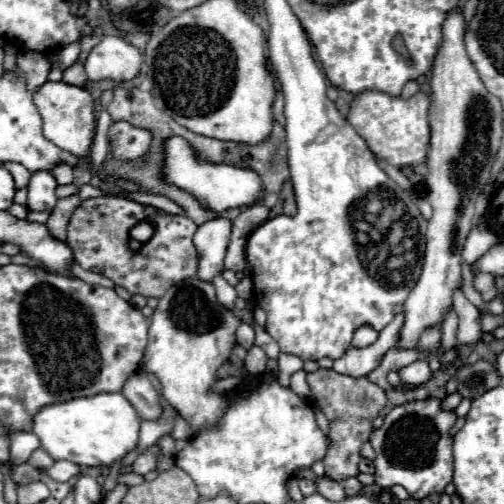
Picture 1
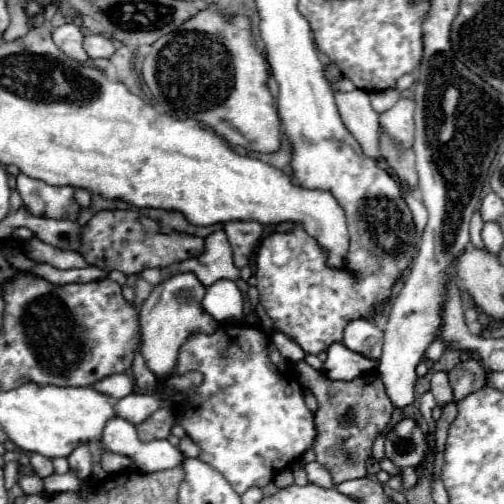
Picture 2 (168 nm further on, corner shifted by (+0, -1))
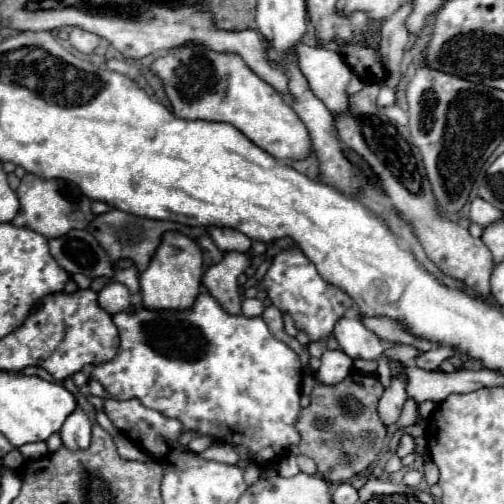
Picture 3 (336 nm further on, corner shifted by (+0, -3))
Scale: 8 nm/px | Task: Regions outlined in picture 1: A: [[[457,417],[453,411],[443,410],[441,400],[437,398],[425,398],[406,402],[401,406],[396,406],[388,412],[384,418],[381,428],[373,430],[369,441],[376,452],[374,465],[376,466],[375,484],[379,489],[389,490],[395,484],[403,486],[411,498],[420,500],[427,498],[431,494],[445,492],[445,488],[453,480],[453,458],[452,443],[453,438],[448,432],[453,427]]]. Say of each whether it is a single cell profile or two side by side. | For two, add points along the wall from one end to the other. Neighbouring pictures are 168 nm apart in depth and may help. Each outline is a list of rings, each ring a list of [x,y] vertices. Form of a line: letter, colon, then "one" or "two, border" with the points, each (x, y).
A: one

